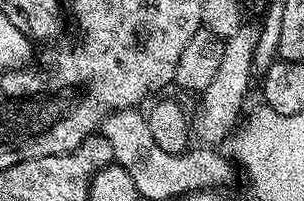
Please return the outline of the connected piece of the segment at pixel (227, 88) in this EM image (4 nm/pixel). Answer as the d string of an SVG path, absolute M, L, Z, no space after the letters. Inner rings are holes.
M243 24L236 34L231 38L223 41L224 60L220 60L220 69L216 71L216 77L213 78L212 84L201 91L198 102L198 111L192 114L192 134L195 139L198 138L202 144L218 144L239 125L238 116L242 112L242 104L246 100L246 92L250 88L250 78L254 74L252 68L252 56L256 56L256 44L260 40L258 26L252 24Z

